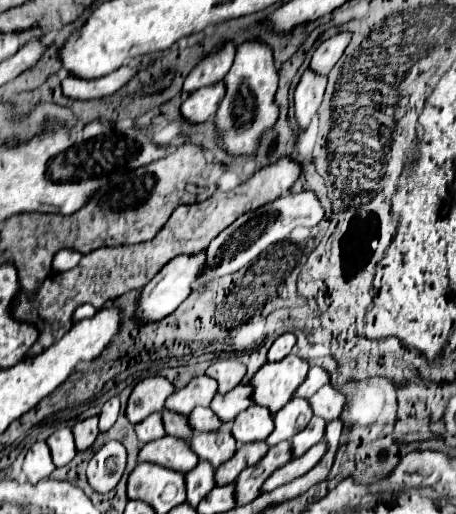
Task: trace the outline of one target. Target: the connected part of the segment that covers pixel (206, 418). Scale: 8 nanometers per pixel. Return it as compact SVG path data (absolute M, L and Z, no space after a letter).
M197 408L193 410L193 414L189 416L189 422L193 426L193 432L215 432L223 426L223 422L219 422L217 414L211 408Z

